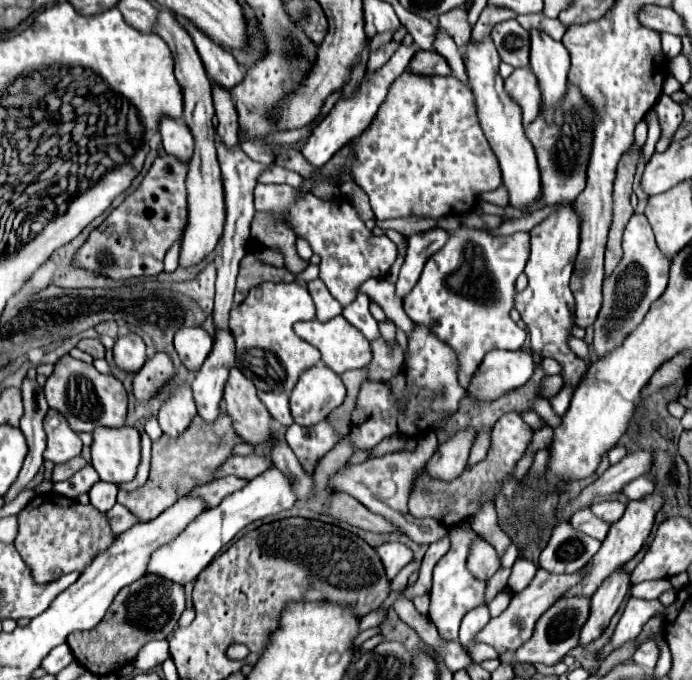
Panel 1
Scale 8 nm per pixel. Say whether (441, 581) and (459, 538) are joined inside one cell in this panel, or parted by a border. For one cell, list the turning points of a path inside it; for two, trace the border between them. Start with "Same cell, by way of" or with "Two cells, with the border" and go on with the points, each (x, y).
Same cell, by way of (457, 560)

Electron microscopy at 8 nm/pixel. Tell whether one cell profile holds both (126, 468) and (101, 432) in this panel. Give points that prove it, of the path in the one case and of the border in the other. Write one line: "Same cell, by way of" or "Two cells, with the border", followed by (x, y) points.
Same cell, by way of (127, 461)

